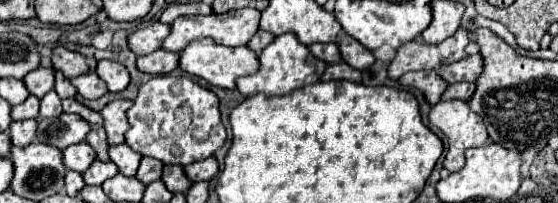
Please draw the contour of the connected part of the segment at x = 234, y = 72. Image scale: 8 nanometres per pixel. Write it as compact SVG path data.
M199 39L189 43L183 51L181 51L181 59L179 59L179 67L183 71L187 71L189 75L201 77L205 81L209 81L215 87L225 87L225 89L235 89L235 83L239 77L245 75L253 75L259 69L259 55L253 53L253 49L249 49L247 45L243 47L235 47L235 49L227 49L223 45L215 45L213 41L207 39Z

